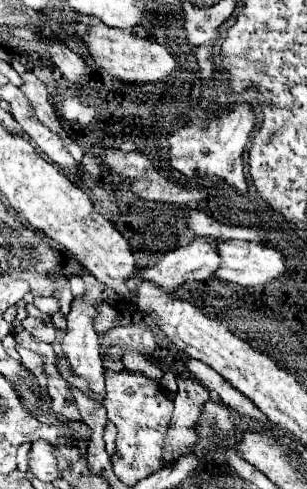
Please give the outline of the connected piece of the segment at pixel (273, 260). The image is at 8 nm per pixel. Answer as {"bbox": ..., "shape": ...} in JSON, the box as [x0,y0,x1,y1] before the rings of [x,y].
{"bbox":[215,241,285,287],"shape":[[[217,241],[221,265],[215,277],[243,287],[263,287],[285,273],[285,257],[261,243]]]}

